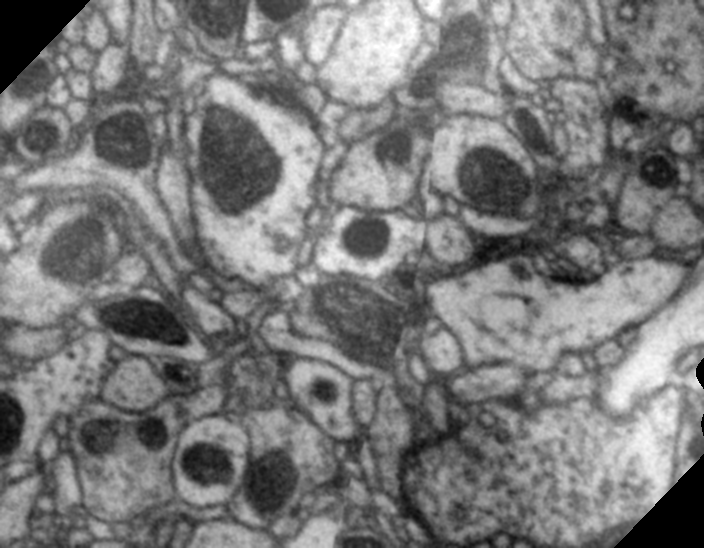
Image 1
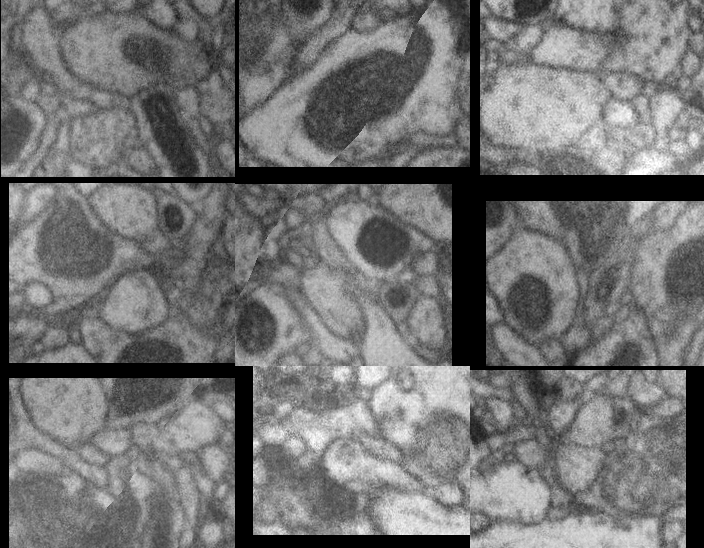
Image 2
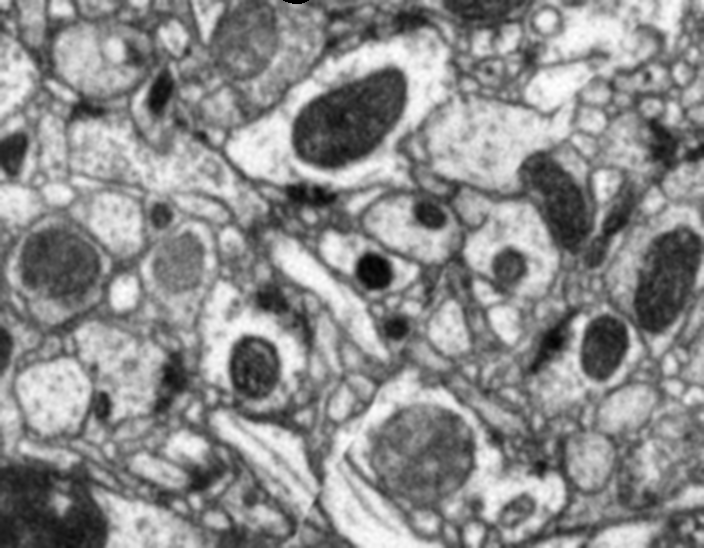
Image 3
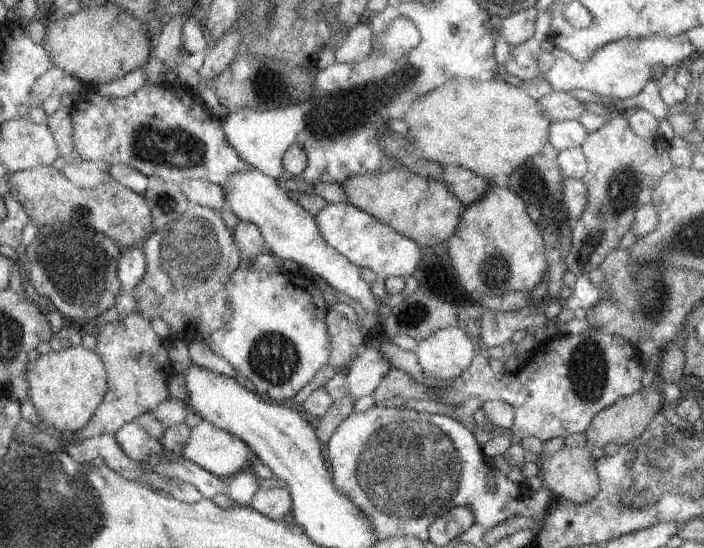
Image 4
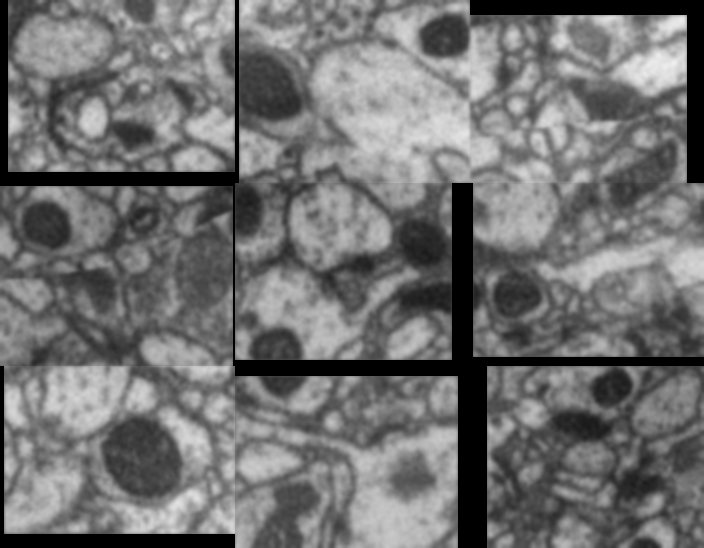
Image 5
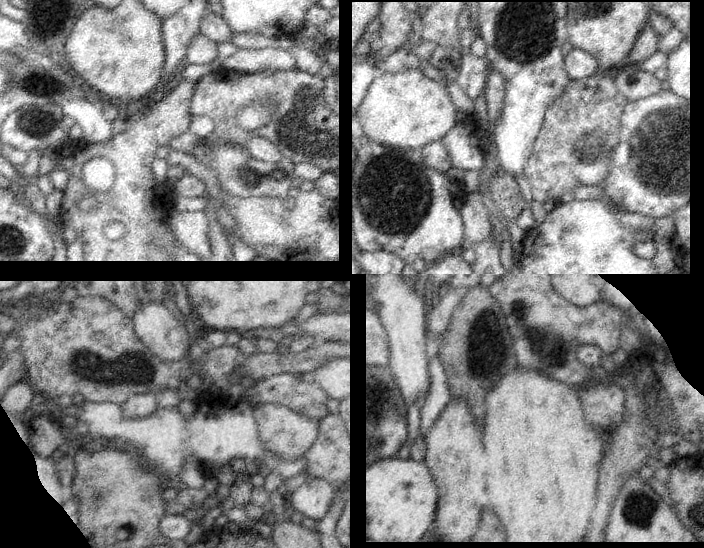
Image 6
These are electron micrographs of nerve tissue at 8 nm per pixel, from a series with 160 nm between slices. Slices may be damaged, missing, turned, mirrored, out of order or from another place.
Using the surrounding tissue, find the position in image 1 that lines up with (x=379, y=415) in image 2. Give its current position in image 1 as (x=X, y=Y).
(x=475, y=378)

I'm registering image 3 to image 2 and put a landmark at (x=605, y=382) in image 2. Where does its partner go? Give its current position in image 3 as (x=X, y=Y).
(x=623, y=377)

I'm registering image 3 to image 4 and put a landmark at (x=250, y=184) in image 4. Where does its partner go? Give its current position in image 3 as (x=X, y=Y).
(x=239, y=199)

